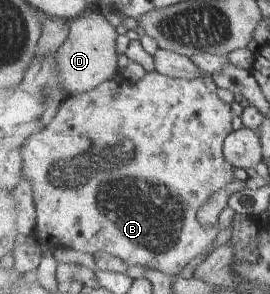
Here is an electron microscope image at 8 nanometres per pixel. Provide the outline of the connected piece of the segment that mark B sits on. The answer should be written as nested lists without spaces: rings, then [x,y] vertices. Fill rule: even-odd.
[[[157,71],[146,72],[145,75],[136,84],[121,83],[117,86],[117,81],[107,80],[103,84],[99,84],[95,89],[87,91],[87,93],[77,93],[77,95],[69,95],[63,103],[61,103],[61,111],[55,113],[53,121],[47,125],[44,130],[34,133],[27,141],[25,149],[23,149],[23,157],[25,157],[25,175],[29,179],[33,179],[35,183],[35,195],[37,195],[37,210],[39,210],[39,229],[40,233],[49,233],[51,237],[61,235],[59,239],[63,239],[61,243],[71,245],[75,249],[85,249],[93,247],[93,254],[97,251],[112,253],[119,256],[128,265],[139,265],[143,267],[155,267],[167,274],[176,275],[181,273],[181,269],[185,269],[195,257],[207,253],[213,241],[217,239],[219,231],[222,227],[213,228],[205,227],[199,221],[199,209],[205,205],[217,191],[223,189],[231,183],[235,183],[233,173],[235,169],[228,162],[224,154],[224,143],[228,139],[229,134],[233,131],[233,111],[231,105],[225,103],[219,95],[217,95],[218,85],[215,83],[213,75],[203,73],[195,79],[172,78],[163,75]],[[43,193],[51,193],[53,197],[47,197],[47,203],[43,201]]]

